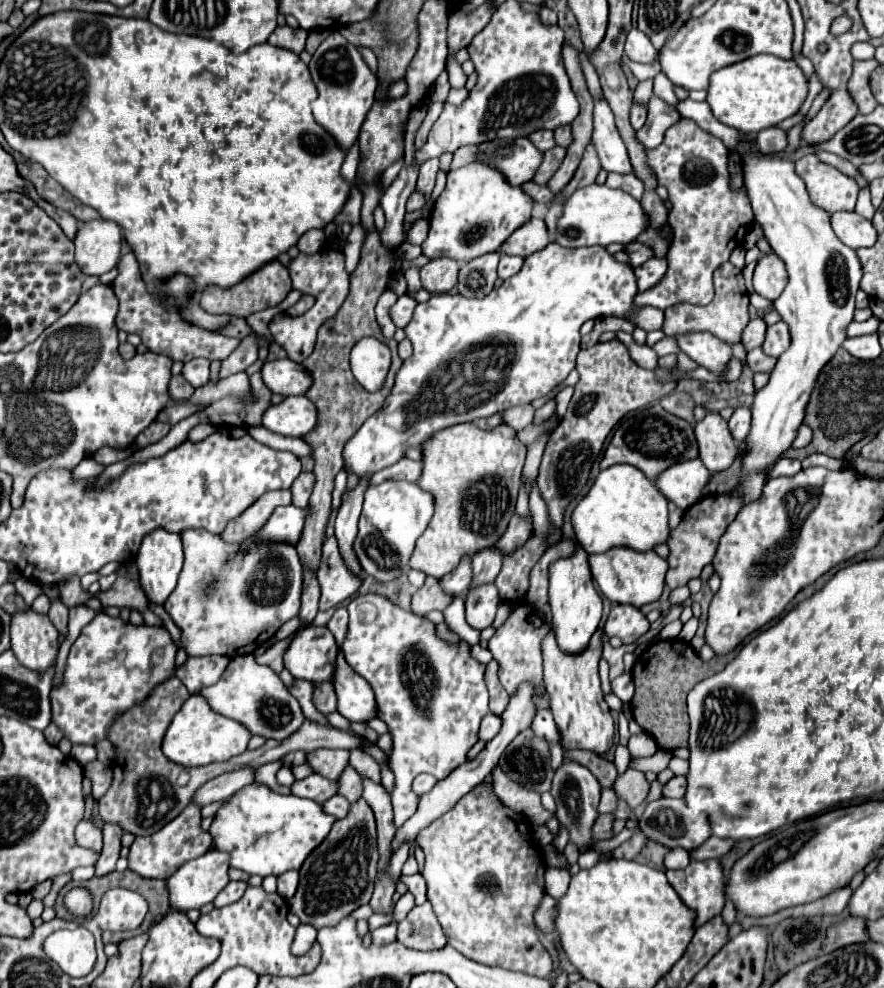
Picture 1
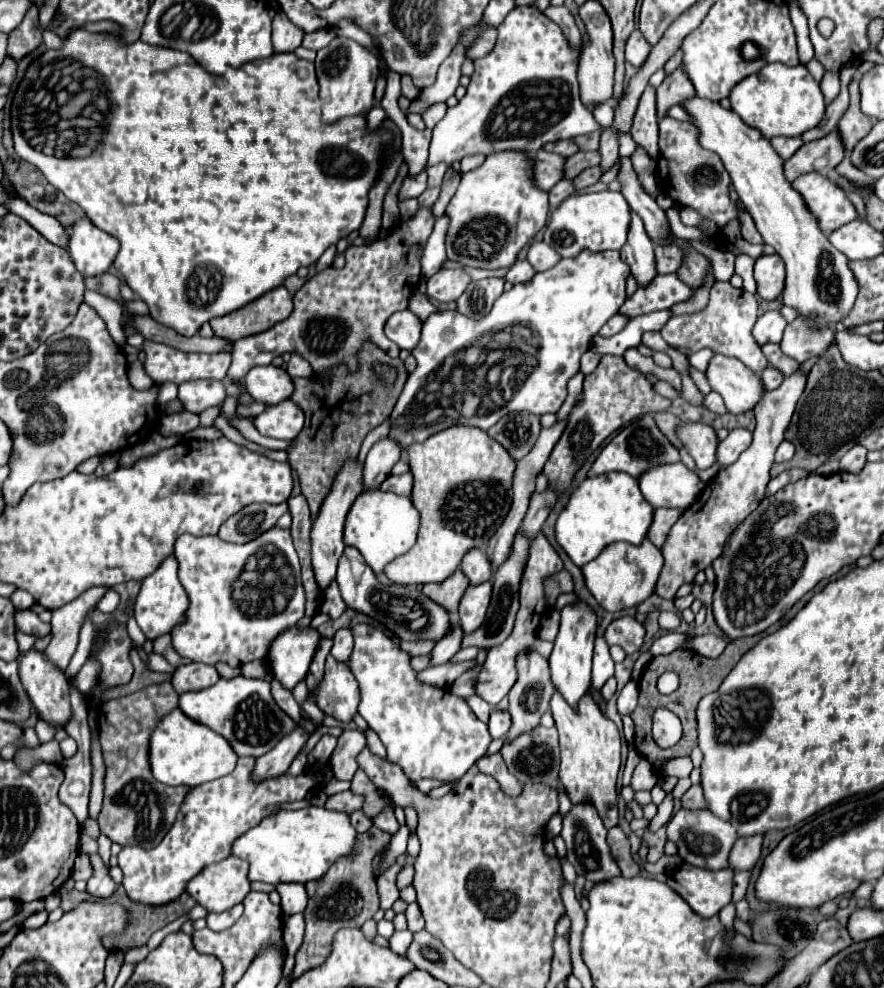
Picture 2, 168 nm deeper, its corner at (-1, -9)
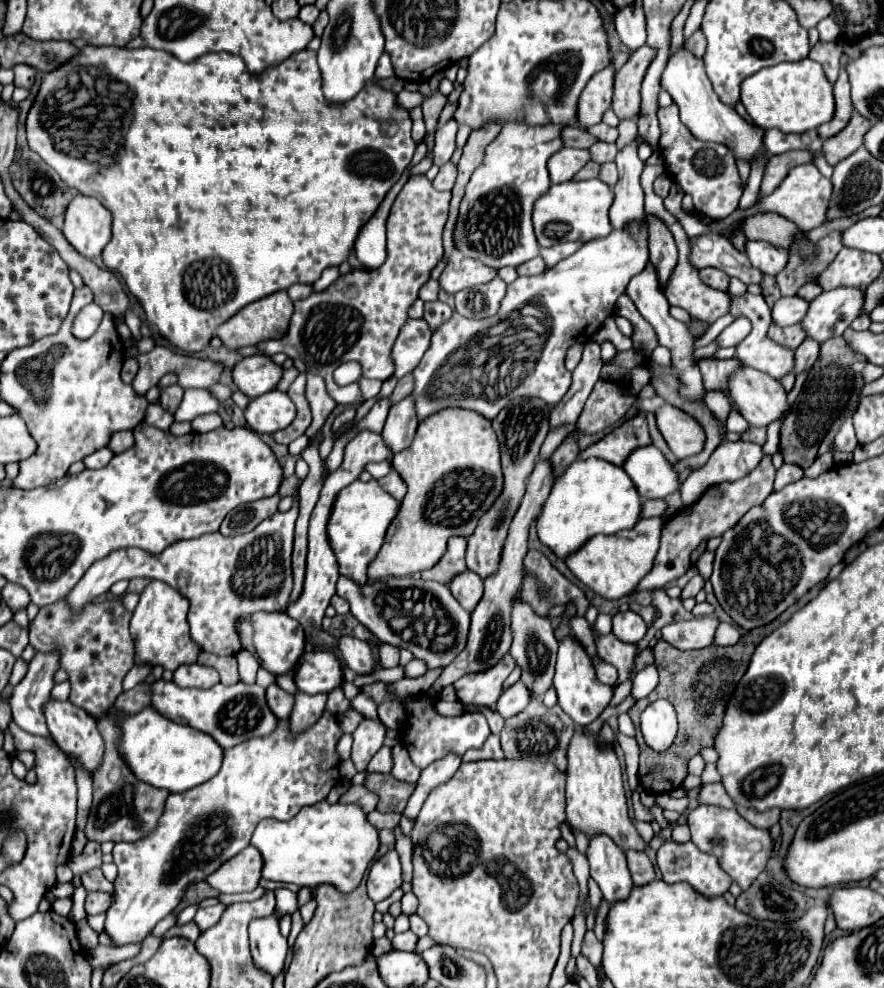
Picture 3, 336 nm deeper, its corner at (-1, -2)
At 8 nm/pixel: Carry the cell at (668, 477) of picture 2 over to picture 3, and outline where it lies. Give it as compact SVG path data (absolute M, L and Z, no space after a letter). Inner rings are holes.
M655 446L635 450L627 458L627 464L623 464L623 470L627 470L643 500L667 498L681 486L679 472Z

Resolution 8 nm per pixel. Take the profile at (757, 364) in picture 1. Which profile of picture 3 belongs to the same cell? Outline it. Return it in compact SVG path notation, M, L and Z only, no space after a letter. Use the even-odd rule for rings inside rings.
M771 324L771 328L769 328L769 338L771 338L773 342L777 342L779 346L787 348L787 350L795 350L795 348L805 340L803 330L799 328L799 324L787 326L787 328L779 328L779 326Z

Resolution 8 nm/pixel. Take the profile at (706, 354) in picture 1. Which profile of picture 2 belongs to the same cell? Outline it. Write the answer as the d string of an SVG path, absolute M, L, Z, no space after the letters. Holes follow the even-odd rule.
M715 355L707 367L707 379L711 389L723 397L727 411L733 415L753 411L765 393L759 373L751 371L735 357Z

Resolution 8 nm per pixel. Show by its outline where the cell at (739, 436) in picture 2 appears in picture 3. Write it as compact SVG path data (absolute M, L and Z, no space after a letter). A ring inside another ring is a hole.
M721 442L701 470L693 470L681 486L681 502L695 504L707 486L723 480L739 480L751 472L763 456L763 448L755 442Z

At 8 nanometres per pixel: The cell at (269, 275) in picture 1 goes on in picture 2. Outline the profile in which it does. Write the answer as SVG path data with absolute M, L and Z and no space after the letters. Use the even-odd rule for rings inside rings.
M277 287L263 297L247 303L245 307L217 317L211 321L213 333L231 343L263 333L271 329L275 323L287 319L293 311L293 297L285 287Z

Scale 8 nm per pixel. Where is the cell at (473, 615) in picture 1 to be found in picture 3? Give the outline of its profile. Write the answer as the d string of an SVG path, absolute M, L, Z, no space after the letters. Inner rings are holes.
M471 570L455 576L449 584L455 600L471 614L483 596L483 578Z

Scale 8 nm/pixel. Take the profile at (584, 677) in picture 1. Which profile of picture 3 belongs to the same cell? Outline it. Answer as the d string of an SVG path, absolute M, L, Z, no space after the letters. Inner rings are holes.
M575 730L567 748L567 822L587 836L607 834L619 848L643 850L645 842L637 834L627 816L627 798L621 780L621 766L615 748L609 742L599 742L599 732Z

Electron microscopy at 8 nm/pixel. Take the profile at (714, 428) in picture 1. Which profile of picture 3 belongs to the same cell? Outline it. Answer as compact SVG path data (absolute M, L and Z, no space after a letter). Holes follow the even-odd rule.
M665 404L655 412L655 416L663 438L679 460L695 456L705 448L705 430L687 412Z

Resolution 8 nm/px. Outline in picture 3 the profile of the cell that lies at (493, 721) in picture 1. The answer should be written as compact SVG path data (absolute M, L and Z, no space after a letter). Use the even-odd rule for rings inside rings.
M515 682L509 690L501 694L497 700L497 714L501 714L505 720L511 716L517 716L523 712L523 708L529 704L529 692L523 682Z

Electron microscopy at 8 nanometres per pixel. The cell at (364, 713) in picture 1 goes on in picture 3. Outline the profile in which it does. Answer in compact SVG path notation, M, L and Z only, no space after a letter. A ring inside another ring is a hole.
M305 652L295 668L295 684L305 694L331 694L343 682L341 662L333 652Z

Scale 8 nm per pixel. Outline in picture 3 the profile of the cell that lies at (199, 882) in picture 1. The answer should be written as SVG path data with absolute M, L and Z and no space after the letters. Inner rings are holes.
M247 846L243 852L223 862L217 872L209 874L205 882L215 888L219 894L235 894L235 892L251 892L257 888L261 878L263 860L259 852Z

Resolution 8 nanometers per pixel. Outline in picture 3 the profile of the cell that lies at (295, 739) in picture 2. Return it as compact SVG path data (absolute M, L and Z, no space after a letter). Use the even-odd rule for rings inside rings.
M297 692L295 694L295 706L293 706L293 712L291 712L291 720L289 720L289 732L305 732L309 726L313 726L323 710L325 710L325 702L327 702L327 696L307 696L303 692Z

